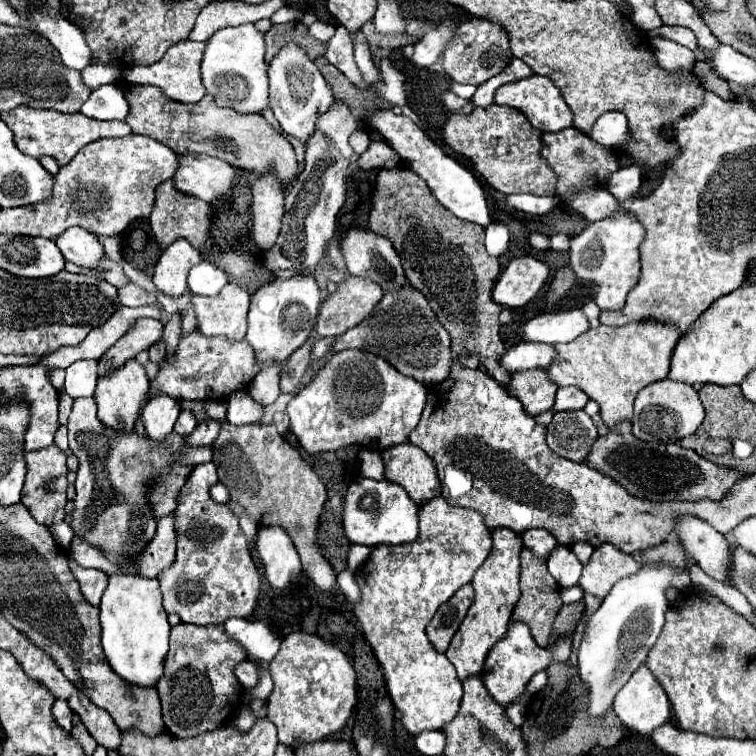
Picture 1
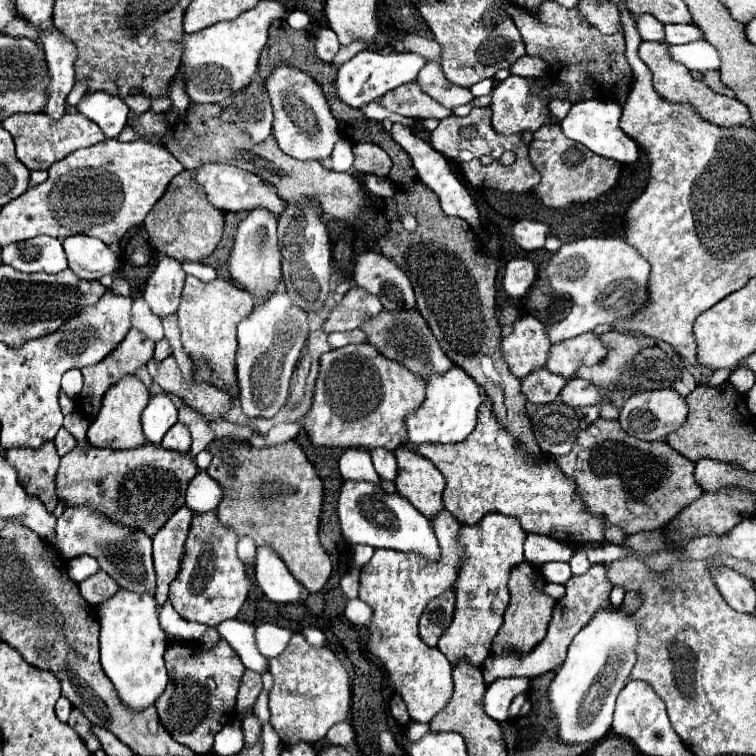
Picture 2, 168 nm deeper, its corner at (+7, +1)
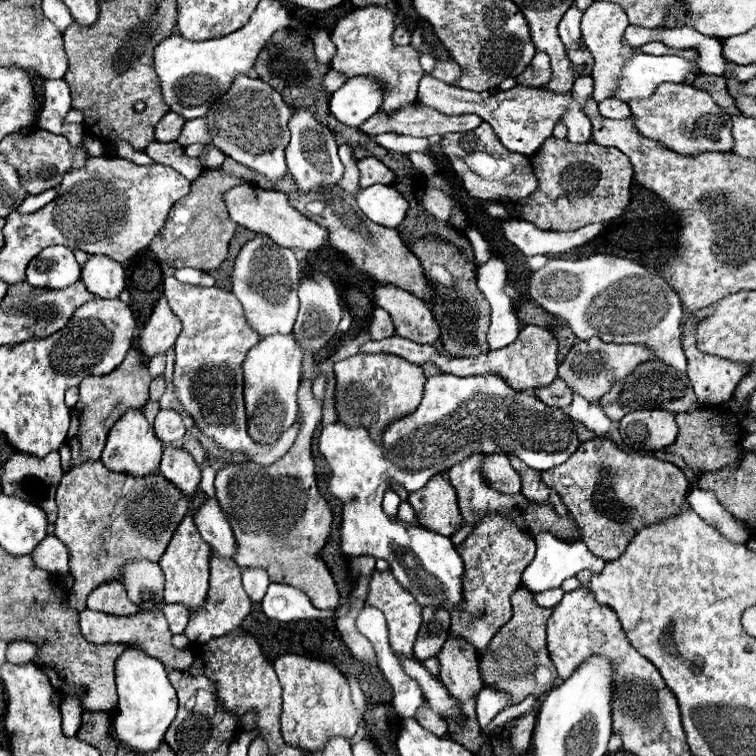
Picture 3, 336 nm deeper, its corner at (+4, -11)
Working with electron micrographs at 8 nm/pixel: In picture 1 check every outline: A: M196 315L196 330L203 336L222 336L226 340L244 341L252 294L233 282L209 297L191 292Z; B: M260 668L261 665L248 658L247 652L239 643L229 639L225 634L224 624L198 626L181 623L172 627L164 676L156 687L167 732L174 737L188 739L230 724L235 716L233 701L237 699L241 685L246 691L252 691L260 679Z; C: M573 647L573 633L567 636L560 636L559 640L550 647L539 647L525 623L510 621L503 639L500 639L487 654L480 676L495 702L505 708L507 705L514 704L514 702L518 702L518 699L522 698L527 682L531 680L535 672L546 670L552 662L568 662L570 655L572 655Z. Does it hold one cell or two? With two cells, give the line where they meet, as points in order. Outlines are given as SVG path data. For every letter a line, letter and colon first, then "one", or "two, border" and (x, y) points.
A: one
B: two, border (248, 659), (242, 660), (234, 669), (234, 674), (241, 684)
C: one

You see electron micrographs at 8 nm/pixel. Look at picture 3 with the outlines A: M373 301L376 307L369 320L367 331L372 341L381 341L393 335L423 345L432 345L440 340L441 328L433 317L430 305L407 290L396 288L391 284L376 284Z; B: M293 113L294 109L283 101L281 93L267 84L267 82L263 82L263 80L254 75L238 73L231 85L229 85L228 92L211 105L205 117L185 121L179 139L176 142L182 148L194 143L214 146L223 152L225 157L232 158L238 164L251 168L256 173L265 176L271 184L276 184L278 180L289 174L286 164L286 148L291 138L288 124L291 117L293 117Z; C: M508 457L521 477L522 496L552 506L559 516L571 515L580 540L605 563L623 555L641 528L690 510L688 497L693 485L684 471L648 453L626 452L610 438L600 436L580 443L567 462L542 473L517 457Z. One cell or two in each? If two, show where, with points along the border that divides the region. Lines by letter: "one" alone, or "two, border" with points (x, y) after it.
A: two, border (376, 307), (380, 306), (388, 313), (396, 334)
B: two, border (204, 117), (206, 129), (210, 134), (210, 139), (207, 143)
C: two, border (540, 473), (540, 479), (560, 498), (569, 514)

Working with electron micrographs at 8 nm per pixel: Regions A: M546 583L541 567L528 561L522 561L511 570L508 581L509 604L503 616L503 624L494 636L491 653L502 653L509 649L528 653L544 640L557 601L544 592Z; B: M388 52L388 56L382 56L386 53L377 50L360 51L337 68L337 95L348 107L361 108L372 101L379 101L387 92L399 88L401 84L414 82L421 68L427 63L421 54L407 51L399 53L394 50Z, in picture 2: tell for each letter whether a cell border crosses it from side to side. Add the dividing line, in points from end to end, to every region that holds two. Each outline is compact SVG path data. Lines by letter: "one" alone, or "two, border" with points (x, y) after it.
A: one
B: one

